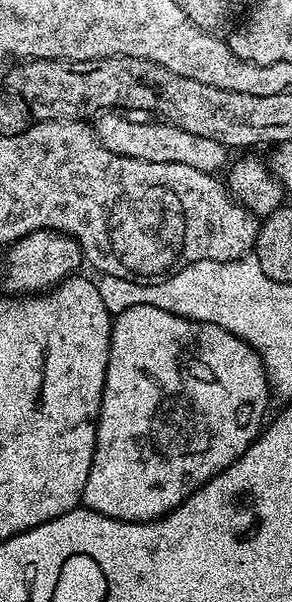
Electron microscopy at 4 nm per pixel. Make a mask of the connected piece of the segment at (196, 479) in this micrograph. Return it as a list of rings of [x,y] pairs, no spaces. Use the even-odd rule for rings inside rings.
[[[145,304],[130,306],[126,310],[115,313],[110,334],[106,382],[102,390],[102,406],[96,423],[94,458],[90,462],[90,474],[86,478],[83,507],[115,520],[129,520],[135,524],[145,524],[148,520],[159,520],[161,516],[167,516],[183,500],[190,498],[190,494],[194,494],[202,485],[210,482],[210,478],[229,468],[254,443],[266,420],[264,411],[268,408],[268,396],[270,397],[270,385],[264,369],[264,359],[245,340],[230,334],[230,330],[222,326],[214,326],[210,322],[187,320],[166,310],[158,310],[158,306]]]

